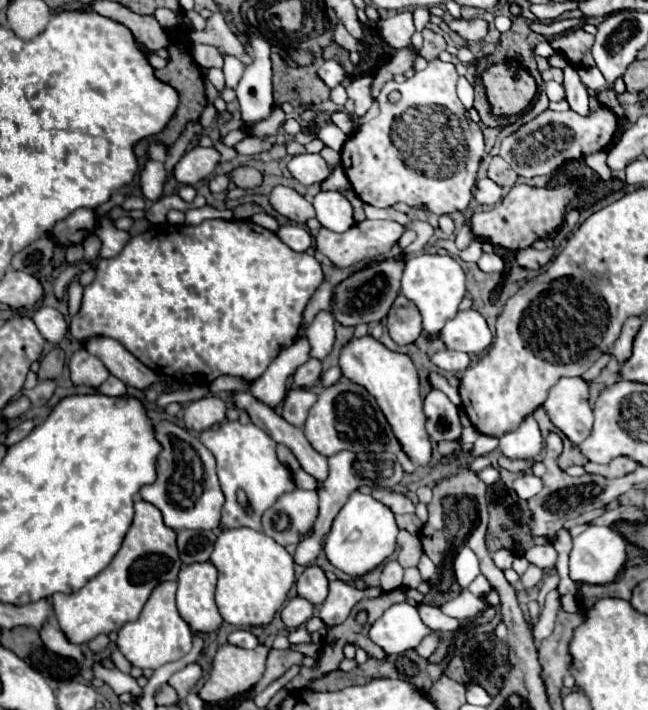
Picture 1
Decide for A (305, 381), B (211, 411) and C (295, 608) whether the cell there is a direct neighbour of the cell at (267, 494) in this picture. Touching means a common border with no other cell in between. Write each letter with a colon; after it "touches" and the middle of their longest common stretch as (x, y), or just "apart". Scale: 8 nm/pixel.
A: apart
B: touches (212, 427)
C: apart

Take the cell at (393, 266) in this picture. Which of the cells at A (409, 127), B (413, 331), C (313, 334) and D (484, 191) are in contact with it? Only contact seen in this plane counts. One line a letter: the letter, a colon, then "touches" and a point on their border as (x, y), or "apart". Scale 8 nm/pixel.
A: apart
B: touches (391, 307)
C: touches (332, 315)
D: apart

